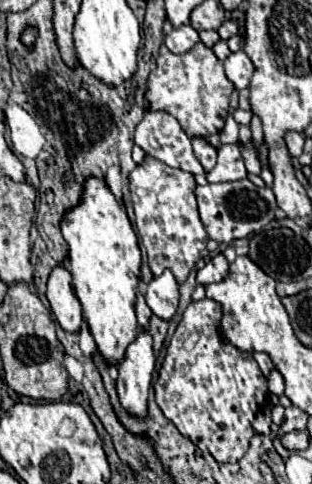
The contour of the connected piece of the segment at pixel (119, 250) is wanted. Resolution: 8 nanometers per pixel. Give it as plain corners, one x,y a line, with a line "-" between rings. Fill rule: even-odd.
95,177
85,181
83,201
65,213
61,231
69,245
73,289
83,305
83,317
105,363
119,367
119,359
139,335
135,301
141,279
141,251
137,235
125,207
117,203
105,181

